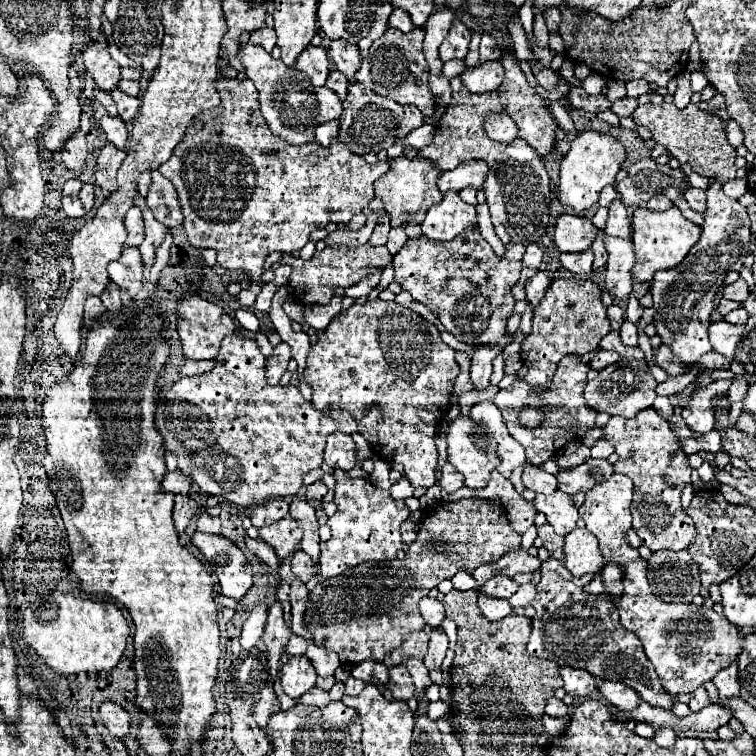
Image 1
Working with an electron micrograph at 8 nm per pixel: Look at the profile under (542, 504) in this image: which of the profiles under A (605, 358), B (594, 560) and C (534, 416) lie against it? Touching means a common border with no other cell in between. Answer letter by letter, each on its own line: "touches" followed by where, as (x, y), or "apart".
A: apart
B: touches (570, 531)
C: apart

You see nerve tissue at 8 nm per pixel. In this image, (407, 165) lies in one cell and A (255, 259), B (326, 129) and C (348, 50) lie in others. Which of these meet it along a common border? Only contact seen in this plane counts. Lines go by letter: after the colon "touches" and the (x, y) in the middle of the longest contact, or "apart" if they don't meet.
A: touches (379, 177)
B: apart
C: apart

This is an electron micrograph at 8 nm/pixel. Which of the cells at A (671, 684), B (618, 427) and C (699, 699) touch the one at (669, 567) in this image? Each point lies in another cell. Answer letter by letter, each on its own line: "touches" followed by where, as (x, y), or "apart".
A: touches (673, 602)
B: touches (670, 549)
C: apart

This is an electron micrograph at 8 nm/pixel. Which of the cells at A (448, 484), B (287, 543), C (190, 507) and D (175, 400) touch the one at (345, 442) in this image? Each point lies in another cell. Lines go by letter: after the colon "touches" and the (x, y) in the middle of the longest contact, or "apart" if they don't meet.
A: apart
B: apart
C: apart
D: touches (325, 442)

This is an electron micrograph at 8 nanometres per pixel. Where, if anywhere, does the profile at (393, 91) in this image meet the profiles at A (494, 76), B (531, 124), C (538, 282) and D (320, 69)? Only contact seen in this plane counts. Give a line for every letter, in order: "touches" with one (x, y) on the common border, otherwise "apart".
A: apart
B: apart
C: apart
D: apart

